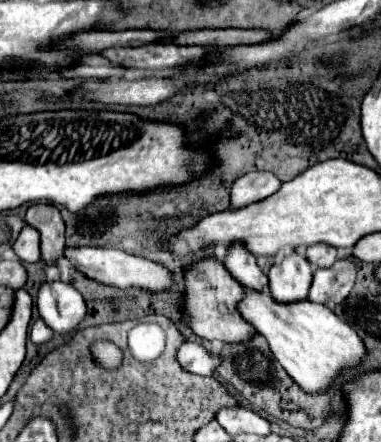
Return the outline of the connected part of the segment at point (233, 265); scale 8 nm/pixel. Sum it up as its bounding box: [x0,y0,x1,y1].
[225,244,267,292]

